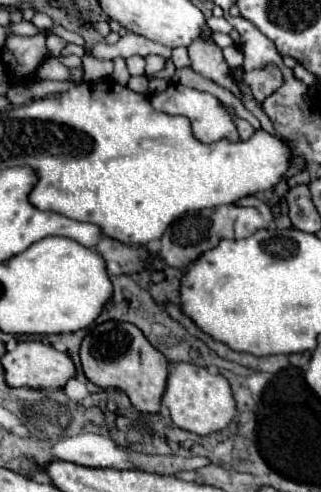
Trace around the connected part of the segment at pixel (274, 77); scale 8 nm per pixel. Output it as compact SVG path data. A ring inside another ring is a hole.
M265 66L263 70L253 70L253 72L243 72L243 70L233 70L233 72L237 72L237 76L253 88L253 94L259 102L263 102L283 82L277 66Z

